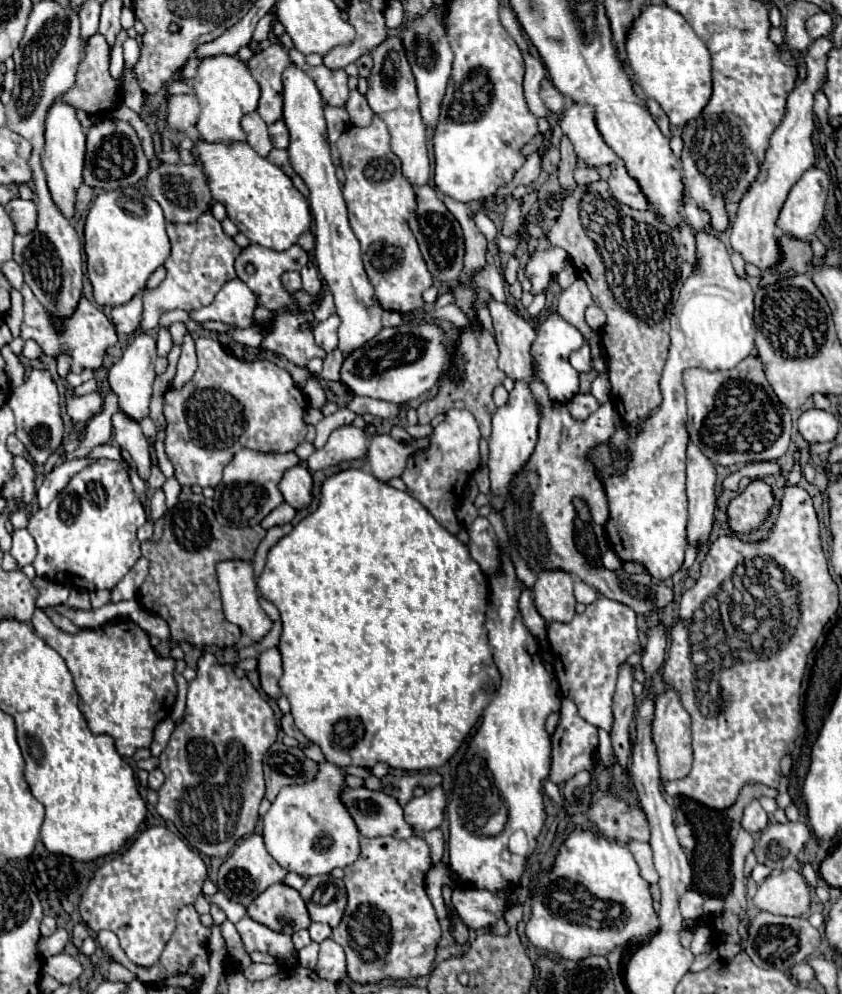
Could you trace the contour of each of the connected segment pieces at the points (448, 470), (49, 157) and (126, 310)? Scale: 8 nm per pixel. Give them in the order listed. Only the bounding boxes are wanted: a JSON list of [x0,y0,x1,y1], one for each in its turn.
[[401,408,481,534],[41,100,85,218],[111,294,143,336]]

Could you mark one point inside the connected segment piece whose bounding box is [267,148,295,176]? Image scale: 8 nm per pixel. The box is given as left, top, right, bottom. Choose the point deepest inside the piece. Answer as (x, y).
(278, 157)

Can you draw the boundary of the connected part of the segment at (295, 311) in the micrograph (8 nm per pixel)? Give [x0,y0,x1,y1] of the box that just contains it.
[235,244,325,366]

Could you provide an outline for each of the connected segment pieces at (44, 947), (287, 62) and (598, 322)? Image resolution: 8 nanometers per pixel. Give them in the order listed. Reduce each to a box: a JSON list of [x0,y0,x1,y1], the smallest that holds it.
[[37,928,69,958],[247,42,291,124],[585,306,605,330]]

